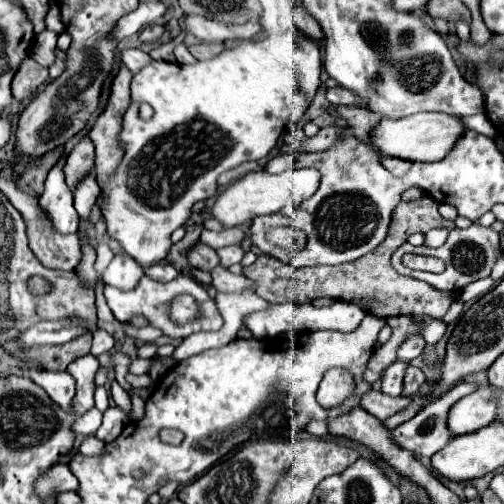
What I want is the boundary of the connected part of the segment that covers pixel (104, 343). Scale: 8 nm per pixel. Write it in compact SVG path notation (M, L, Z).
M98 328L96 332L94 332L94 342L92 342L92 356L100 356L100 354L104 354L104 352L110 352L114 348L114 338L106 332L106 330L102 330L102 328Z

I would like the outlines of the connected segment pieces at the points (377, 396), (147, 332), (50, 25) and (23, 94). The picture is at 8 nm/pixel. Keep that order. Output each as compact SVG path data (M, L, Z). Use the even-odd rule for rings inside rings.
M370 390L370 392L366 392L366 396L362 398L362 408L364 408L368 414L376 416L378 420L390 418L392 414L404 410L408 404L410 404L410 398L404 398L404 396L392 398L392 396L386 396L386 394L380 392L380 390Z
M126 324L124 326L126 328L126 334L128 336L132 336L132 338L138 338L140 342L154 342L154 340L158 340L160 336L162 336L162 330L158 330L158 328L154 328L154 326L144 326L144 328L132 328L130 324Z
M52 6L52 8L48 10L48 14L46 14L46 28L52 30L52 32L56 32L56 34L62 34L62 32L64 32L64 24L62 24L62 20L60 20L60 10L58 10L58 6Z
M24 60L22 68L18 68L12 80L14 100L22 102L26 98L32 98L46 80L48 80L48 70L44 66L40 66L36 60Z

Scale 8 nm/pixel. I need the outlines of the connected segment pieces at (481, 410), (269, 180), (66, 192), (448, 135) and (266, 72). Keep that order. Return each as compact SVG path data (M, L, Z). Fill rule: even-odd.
M478 388L476 392L464 396L448 412L448 432L456 438L484 428L496 416L496 400L498 392L492 388Z
M294 168L294 170L286 170L278 176L272 176L264 170L252 172L240 180L236 180L228 188L224 188L224 192L218 194L218 198L212 206L212 216L224 228L246 224L260 214L272 214L272 212L282 210L288 204L298 204L298 200L306 200L306 196L314 194L318 184L320 184L320 172L316 168Z
M62 156L56 162L56 166L48 172L40 204L50 216L50 220L54 220L54 228L58 228L58 232L62 234L70 234L78 230L80 216L72 204L72 190L64 180L64 164L66 156Z
M422 112L406 118L382 118L372 132L368 134L368 142L372 148L376 148L382 156L394 156L410 162L438 162L450 148L454 146L454 140L464 132L464 124L456 116L442 116L436 112Z
M246 40L246 42L240 42L236 44L234 48L228 48L224 50L220 56L212 58L212 60L202 60L202 62L196 62L196 64L178 64L178 62L150 62L148 66L144 66L134 78L132 78L132 98L130 98L130 106L128 110L124 112L122 116L122 130L118 134L118 140L122 144L122 150L124 150L124 156L118 164L118 168L112 172L110 180L106 180L104 184L104 200L98 202L100 206L100 212L106 220L106 234L110 238L114 238L130 256L134 256L134 260L140 264L140 266L150 266L150 264L156 264L160 260L166 258L172 242L170 242L170 234L184 226L184 222L190 218L190 210L192 206L198 202L198 200L208 200L216 194L218 190L218 176L242 162L248 162L248 160L260 160L264 158L278 142L278 136L284 132L284 126L288 122L297 123L302 114L308 110L308 98L306 94L302 92L302 88L299 87L297 79L293 77L288 70L280 70L276 68L276 62L268 56L268 46L262 50L260 46L262 42L260 40ZM146 102L154 108L154 116L144 122L138 118L138 106Z

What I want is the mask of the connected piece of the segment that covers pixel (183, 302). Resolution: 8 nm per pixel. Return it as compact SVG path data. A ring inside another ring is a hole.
M180 296L172 302L172 310L170 310L170 318L174 322L188 322L188 320L194 320L198 316L198 308L196 308L196 302L194 298L190 296Z

